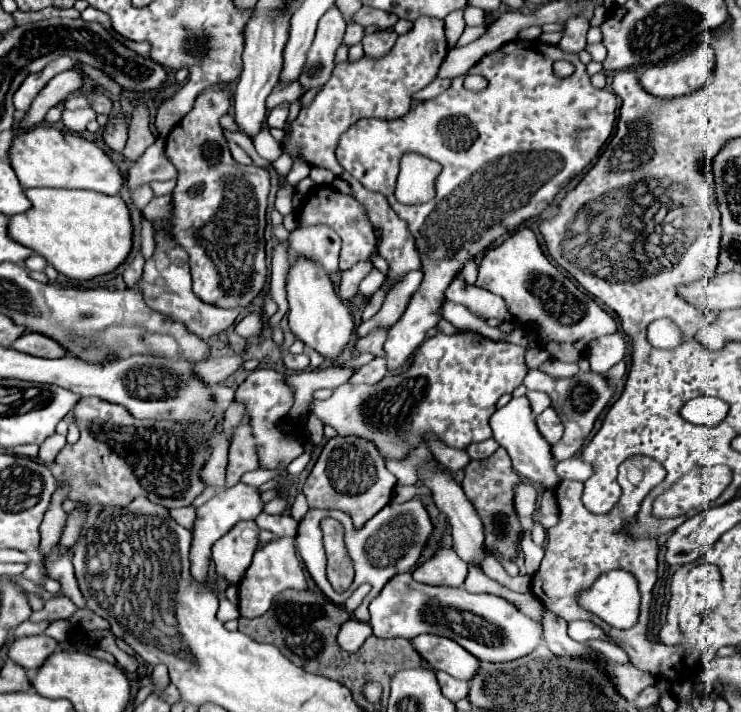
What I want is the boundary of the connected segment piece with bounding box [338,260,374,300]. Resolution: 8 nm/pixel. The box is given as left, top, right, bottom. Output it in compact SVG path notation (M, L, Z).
M366 260L366 262L358 262L354 268L342 272L342 280L340 280L340 290L338 290L338 296L342 300L350 300L356 296L356 288L358 284L368 276L368 272L372 272L372 262Z

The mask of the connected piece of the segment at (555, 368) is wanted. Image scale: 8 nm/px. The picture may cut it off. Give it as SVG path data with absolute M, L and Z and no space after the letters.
M546 360L542 366L540 366L542 372L546 372L548 376L554 376L554 378L570 378L570 376L576 376L578 374L578 366L576 364L566 364L566 362L560 362L560 360Z

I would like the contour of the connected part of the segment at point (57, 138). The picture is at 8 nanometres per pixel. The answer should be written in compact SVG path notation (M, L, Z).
M38 124L28 128L26 132L18 132L14 136L14 146L8 152L10 158L10 166L16 172L20 184L24 188L84 188L84 190L94 190L100 194L118 194L124 178L120 174L120 170L112 164L112 160L90 140L86 140L82 134L70 132L70 130L62 130L50 124Z

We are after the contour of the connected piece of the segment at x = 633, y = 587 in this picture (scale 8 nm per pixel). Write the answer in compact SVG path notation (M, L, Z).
M610 570L598 576L588 592L579 594L578 603L614 628L632 628L640 616L638 580L632 572Z

